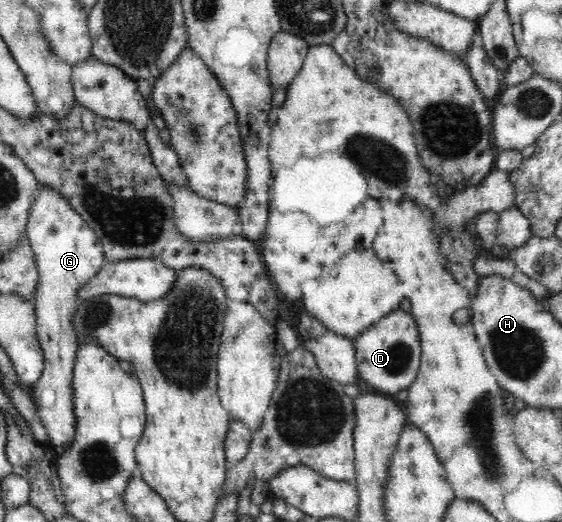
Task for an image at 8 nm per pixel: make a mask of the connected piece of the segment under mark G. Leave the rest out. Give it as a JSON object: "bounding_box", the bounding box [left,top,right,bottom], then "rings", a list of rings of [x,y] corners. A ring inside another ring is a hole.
{"bounding_box":[25,184,105,458],"rings":[[[40,184],[37,194],[25,226],[39,274],[33,300],[36,315],[34,327],[44,360],[42,376],[33,385],[32,400],[42,425],[47,429],[48,444],[60,458],[72,446],[76,434],[72,379],[79,340],[72,316],[80,302],[78,290],[98,274],[105,258],[100,239],[82,215],[62,197],[62,193]]]}

